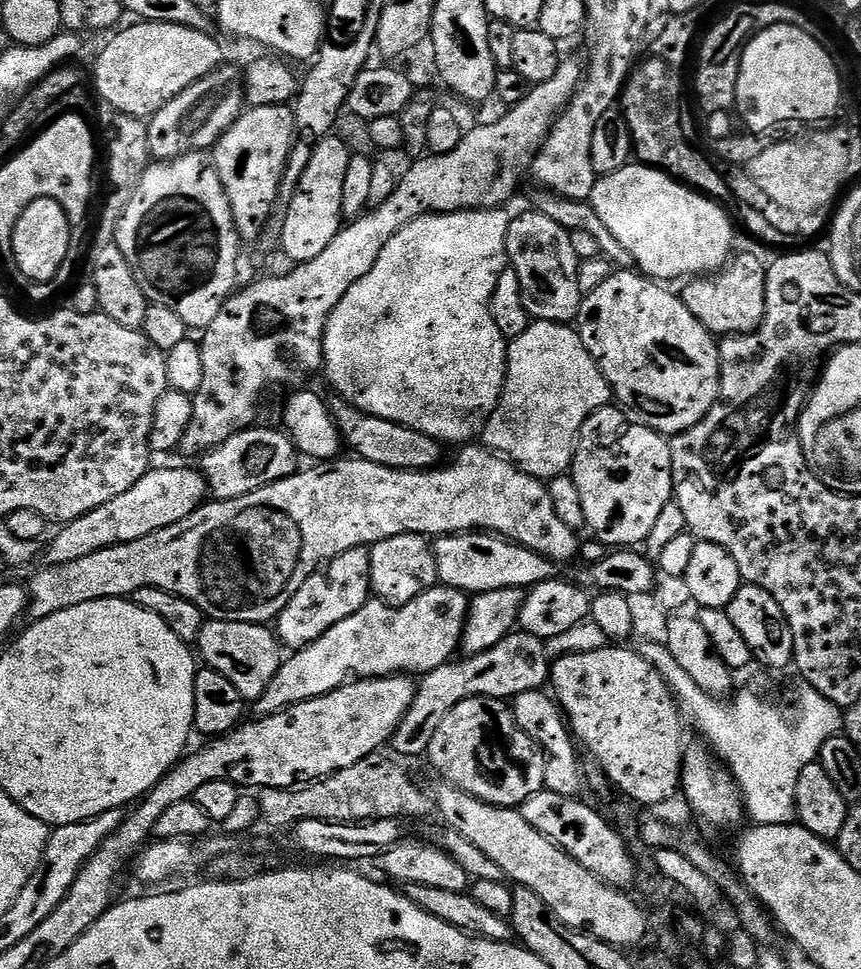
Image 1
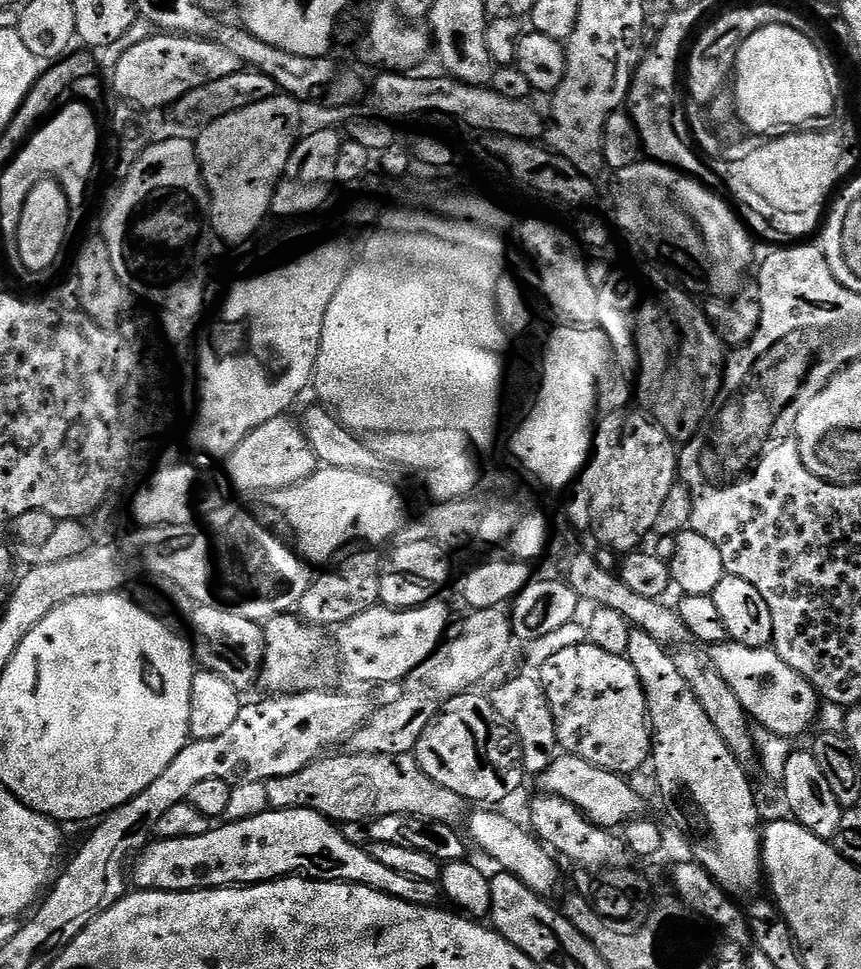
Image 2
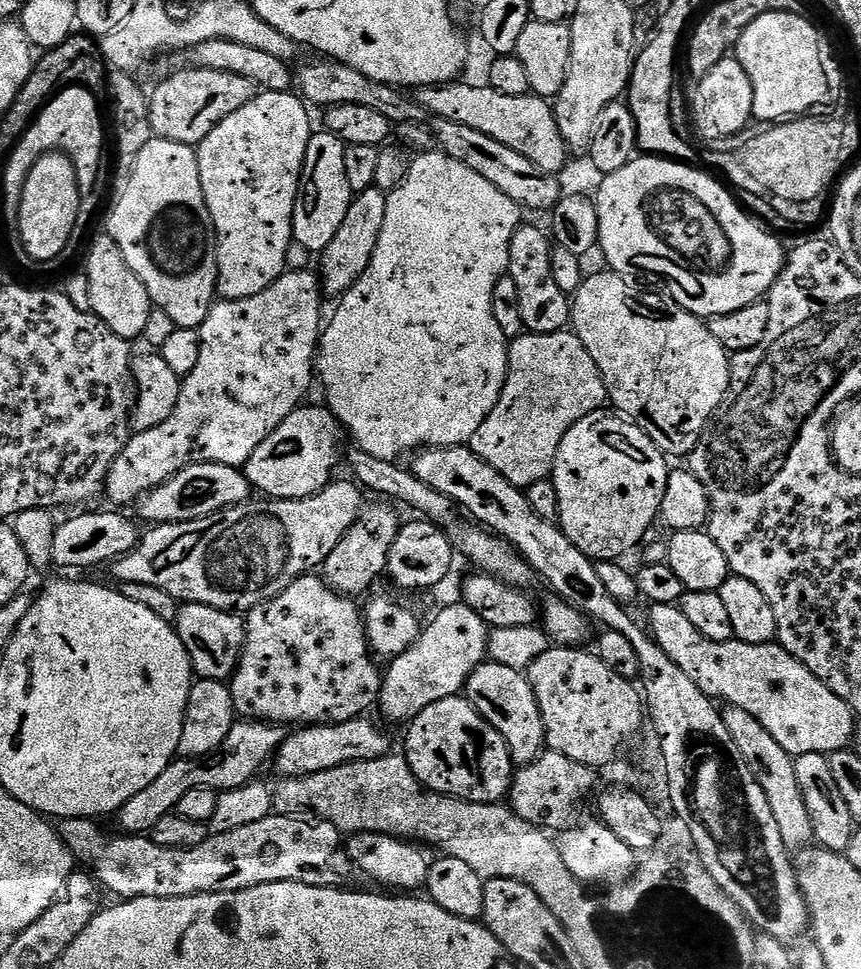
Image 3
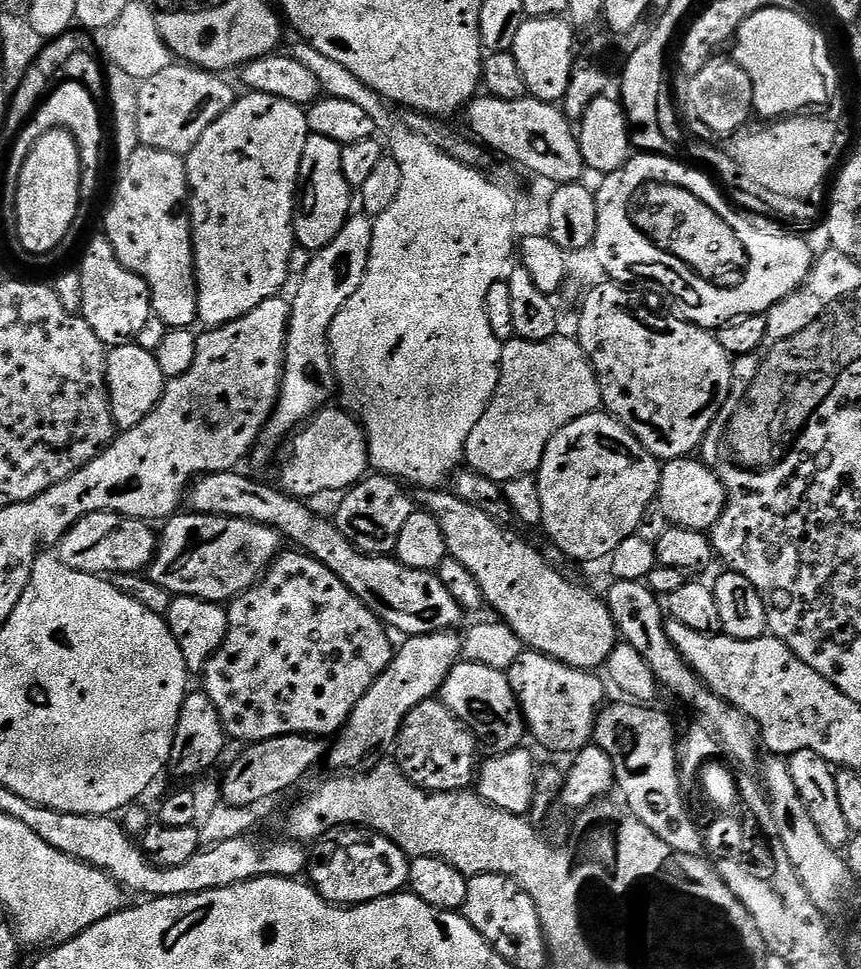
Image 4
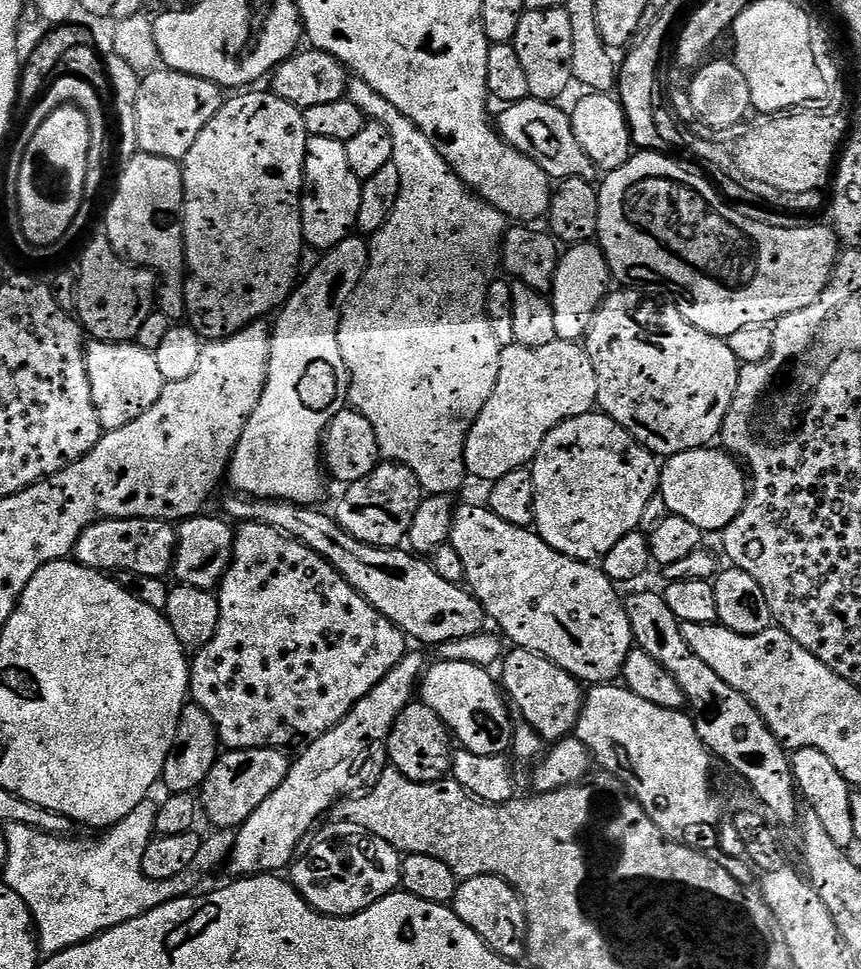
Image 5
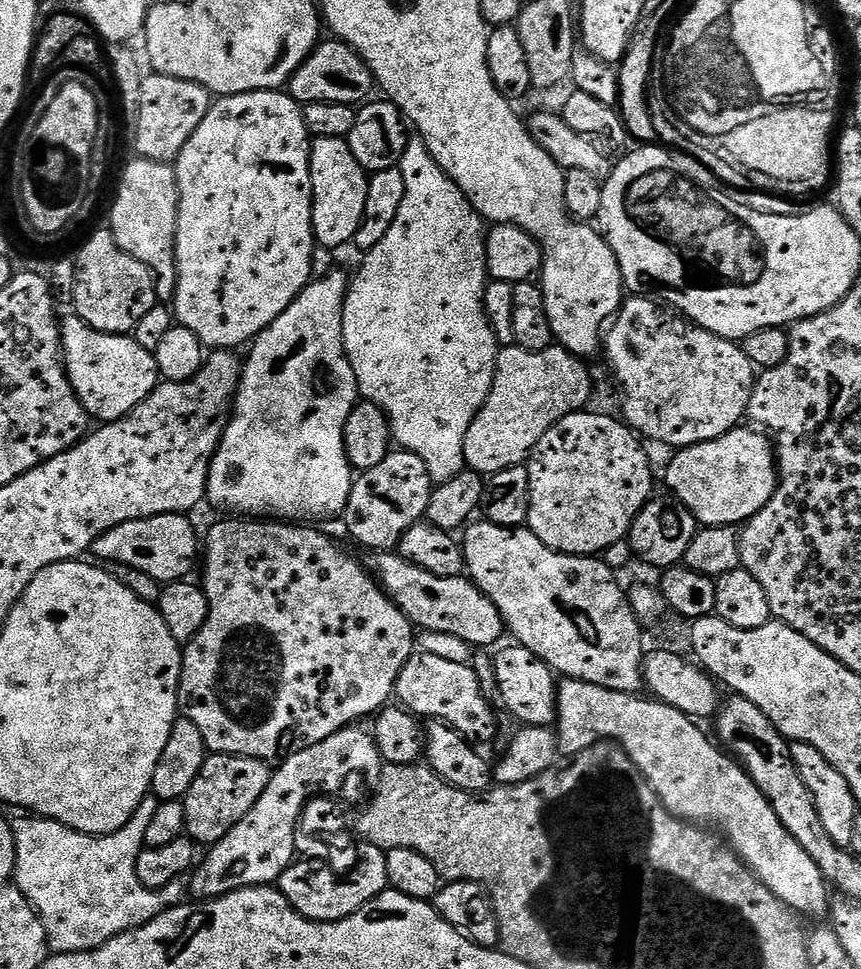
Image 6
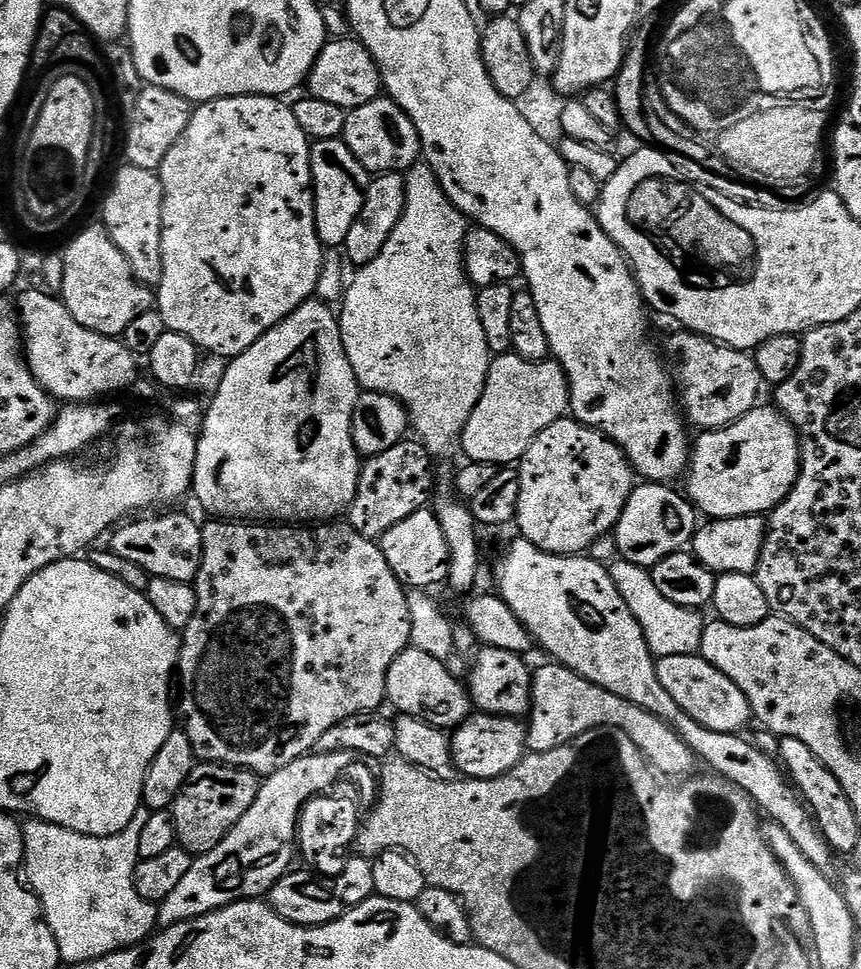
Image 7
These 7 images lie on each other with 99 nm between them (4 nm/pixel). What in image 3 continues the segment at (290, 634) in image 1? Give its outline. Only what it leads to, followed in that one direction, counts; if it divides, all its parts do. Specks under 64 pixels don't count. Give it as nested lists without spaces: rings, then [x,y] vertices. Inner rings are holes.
[[[376,502],[376,512],[364,508],[354,526],[346,530],[338,546],[334,546],[334,550],[330,550],[324,559],[322,579],[341,596],[360,598],[379,576],[383,577],[387,573],[390,548],[394,546],[394,540],[402,527],[402,520],[392,520],[392,513],[396,510],[393,508],[390,512],[384,512],[384,502]]]

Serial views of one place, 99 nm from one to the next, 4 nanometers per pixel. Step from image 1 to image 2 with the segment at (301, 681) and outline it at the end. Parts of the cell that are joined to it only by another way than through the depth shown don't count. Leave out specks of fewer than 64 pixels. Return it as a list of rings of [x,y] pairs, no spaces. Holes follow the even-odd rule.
[[[440,598],[427,600],[413,608],[373,606],[339,625],[336,648],[344,663],[344,672],[360,684],[396,684],[411,677],[434,654],[444,640],[450,623],[448,608]]]

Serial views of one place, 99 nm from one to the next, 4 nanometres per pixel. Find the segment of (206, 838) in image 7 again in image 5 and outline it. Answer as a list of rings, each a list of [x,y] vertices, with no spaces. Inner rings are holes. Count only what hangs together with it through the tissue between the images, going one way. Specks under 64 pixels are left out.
[[[238,748],[228,750],[216,761],[214,770],[206,778],[202,789],[202,812],[212,826],[216,828],[239,829],[258,806],[282,786],[288,777],[290,756],[287,751],[278,748]]]

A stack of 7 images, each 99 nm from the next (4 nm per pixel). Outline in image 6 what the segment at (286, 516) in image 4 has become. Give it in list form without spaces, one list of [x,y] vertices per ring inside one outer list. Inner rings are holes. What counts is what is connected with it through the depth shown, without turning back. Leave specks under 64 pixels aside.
[[[392,550],[377,551],[372,558],[370,568],[380,587],[417,629],[454,634],[454,638],[462,638],[477,649],[488,648],[506,636],[504,619],[498,606],[494,606],[494,602],[490,602],[490,598],[486,598],[484,591],[477,588],[471,579],[463,575],[442,578],[414,566]]]

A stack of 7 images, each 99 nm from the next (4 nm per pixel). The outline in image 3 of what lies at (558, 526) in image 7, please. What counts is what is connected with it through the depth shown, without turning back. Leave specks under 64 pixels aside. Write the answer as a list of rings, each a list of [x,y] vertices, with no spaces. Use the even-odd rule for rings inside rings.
[[[601,410],[592,412],[586,418],[582,418],[574,426],[570,426],[570,430],[566,434],[566,438],[562,438],[562,446],[558,446],[558,454],[556,461],[552,467],[551,481],[554,490],[558,490],[558,521],[560,528],[566,534],[566,538],[570,538],[570,542],[574,542],[574,546],[578,546],[578,550],[582,550],[582,554],[586,554],[594,562],[616,562],[627,554],[631,548],[639,549],[645,543],[644,535],[652,528],[652,523],[657,523],[660,507],[662,506],[662,498],[666,494],[666,482],[668,481],[668,473],[670,471],[669,457],[661,452],[659,446],[654,443],[645,432],[639,428],[631,420],[619,415],[611,414],[607,416],[607,411]]]

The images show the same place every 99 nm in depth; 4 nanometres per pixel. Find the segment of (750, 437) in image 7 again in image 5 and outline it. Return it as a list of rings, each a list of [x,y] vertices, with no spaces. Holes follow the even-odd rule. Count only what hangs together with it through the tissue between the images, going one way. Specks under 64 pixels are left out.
[[[707,446],[682,454],[674,454],[663,461],[660,469],[658,496],[659,499],[664,499],[664,504],[668,507],[667,511],[678,518],[686,518],[686,522],[698,526],[701,533],[704,534],[708,534],[708,532],[723,533],[724,528],[730,526],[730,522],[734,522],[734,518],[738,518],[745,502],[748,501],[750,491],[745,469],[738,463],[737,457],[717,448],[716,446]]]

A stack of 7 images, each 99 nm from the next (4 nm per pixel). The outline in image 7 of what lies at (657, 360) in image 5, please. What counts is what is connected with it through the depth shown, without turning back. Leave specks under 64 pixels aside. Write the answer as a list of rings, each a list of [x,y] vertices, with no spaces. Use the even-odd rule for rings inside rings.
[[[676,330],[667,342],[666,350],[676,360],[674,380],[678,385],[678,400],[689,425],[697,424],[700,430],[725,428],[751,408],[757,407],[759,400],[756,399],[765,383],[755,359],[749,353],[727,348],[709,336],[687,330]]]

